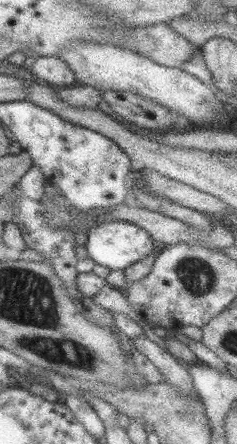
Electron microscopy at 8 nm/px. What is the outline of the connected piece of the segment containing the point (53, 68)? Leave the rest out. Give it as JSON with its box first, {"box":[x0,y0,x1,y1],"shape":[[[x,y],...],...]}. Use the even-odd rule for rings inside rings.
{"box":[27,56,78,87],"shape":[[[59,56],[38,57],[30,63],[27,73],[38,81],[47,82],[53,87],[78,85],[69,64]]]}

